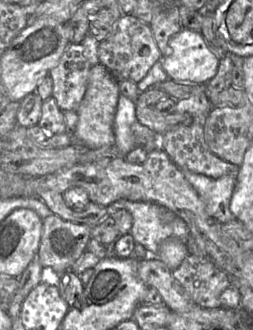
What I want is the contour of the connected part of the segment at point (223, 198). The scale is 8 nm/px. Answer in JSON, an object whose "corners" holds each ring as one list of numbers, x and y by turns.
{"corners":[[188,170,182,172,203,201,206,212,211,218,222,224,234,219,230,211,230,201,237,179,236,174,230,173,214,179]]}

